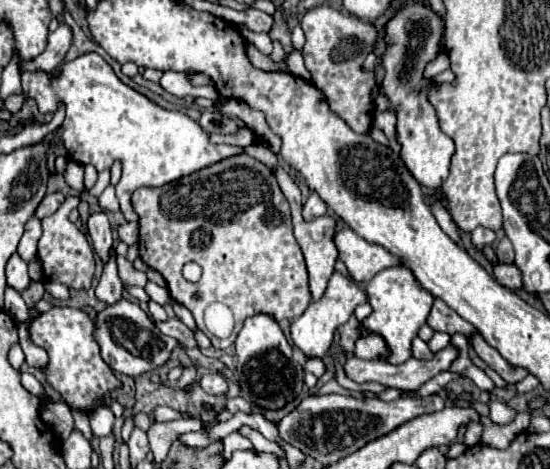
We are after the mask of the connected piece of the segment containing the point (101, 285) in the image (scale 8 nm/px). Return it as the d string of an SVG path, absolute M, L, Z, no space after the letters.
M115 253L111 255L111 261L105 265L103 275L95 287L95 297L103 301L105 305L113 305L123 299L123 283L117 275L117 265L115 265Z

